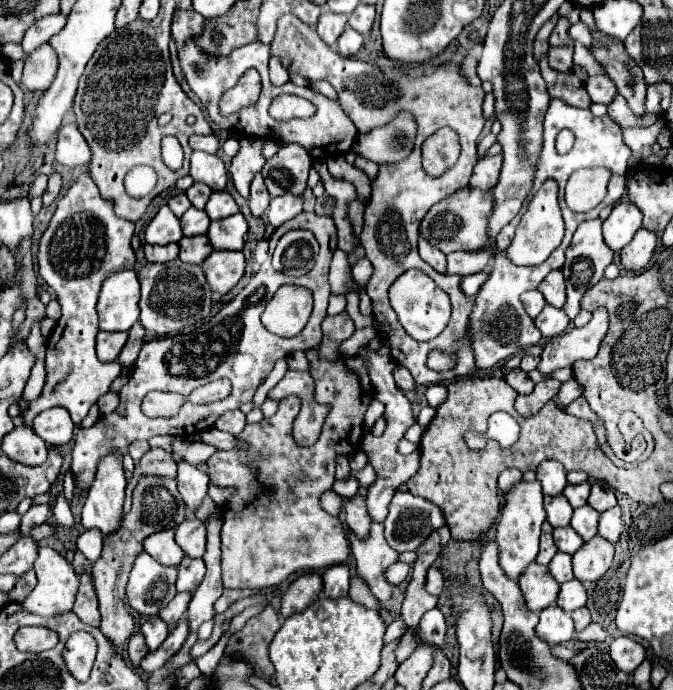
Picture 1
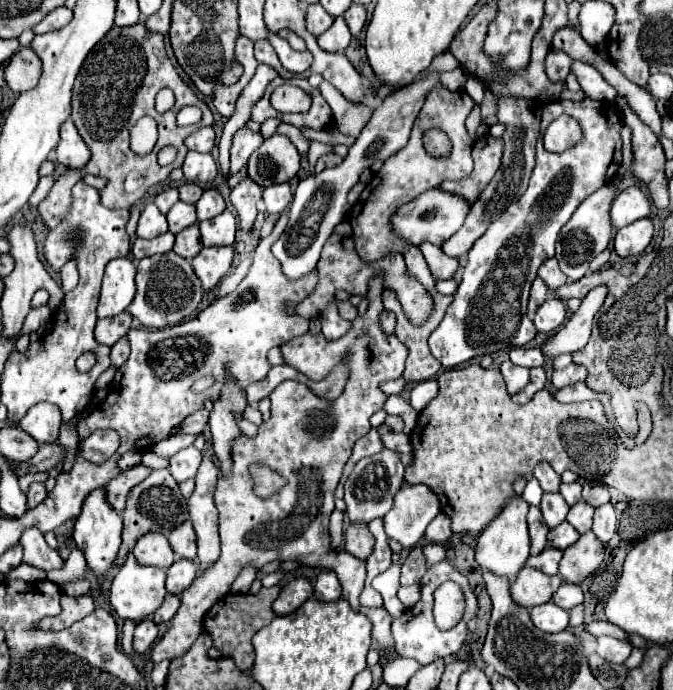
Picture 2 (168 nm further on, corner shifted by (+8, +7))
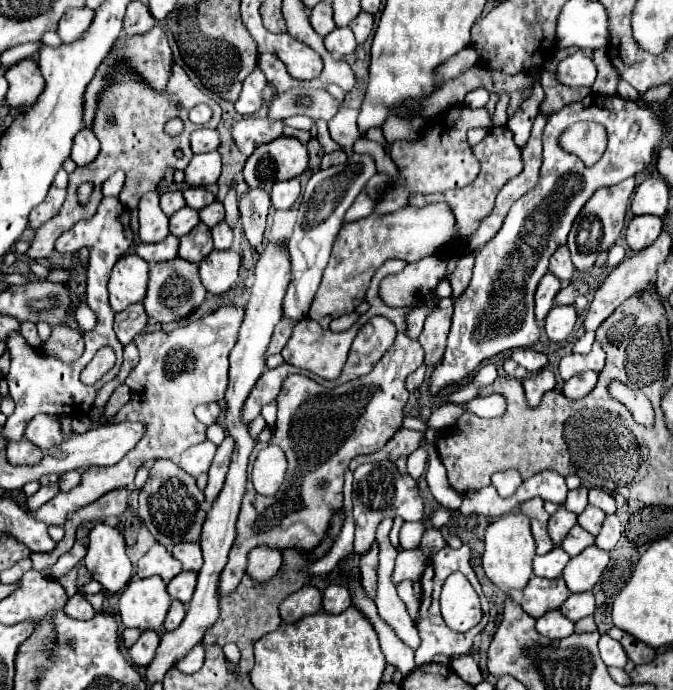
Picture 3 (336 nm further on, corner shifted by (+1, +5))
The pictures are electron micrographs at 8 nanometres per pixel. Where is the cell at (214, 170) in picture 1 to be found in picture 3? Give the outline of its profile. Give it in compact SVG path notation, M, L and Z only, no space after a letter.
M210 151L202 155L194 155L188 167L184 169L184 181L190 187L204 187L216 183L220 177L220 153Z

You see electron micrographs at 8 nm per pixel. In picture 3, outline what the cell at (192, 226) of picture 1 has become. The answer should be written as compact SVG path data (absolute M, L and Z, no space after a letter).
M182 207L178 213L174 213L170 217L170 233L176 237L184 237L186 233L190 233L196 225L200 223L198 219L198 211L190 209L190 207Z

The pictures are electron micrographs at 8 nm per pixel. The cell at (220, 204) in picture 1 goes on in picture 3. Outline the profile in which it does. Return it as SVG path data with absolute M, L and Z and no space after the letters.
M214 201L208 207L200 209L200 221L208 227L218 225L220 221L224 221L224 205L220 201Z

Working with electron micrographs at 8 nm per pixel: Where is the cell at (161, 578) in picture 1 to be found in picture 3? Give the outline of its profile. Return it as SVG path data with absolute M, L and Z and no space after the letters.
M156 575L128 583L118 601L124 627L136 627L140 631L160 629L168 607L170 595L166 591L166 583Z

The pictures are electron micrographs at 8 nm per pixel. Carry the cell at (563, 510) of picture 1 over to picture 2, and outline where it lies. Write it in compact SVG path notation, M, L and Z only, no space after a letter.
M543 493L543 499L541 499L541 513L545 517L545 523L553 529L557 527L561 521L565 521L567 517L567 511L569 511L569 505L561 499L559 493Z

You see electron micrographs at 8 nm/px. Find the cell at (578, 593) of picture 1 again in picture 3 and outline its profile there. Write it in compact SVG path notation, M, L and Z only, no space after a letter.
M590 591L588 593L574 593L564 601L560 611L564 617L568 617L570 621L576 623L576 621L594 613L594 595Z

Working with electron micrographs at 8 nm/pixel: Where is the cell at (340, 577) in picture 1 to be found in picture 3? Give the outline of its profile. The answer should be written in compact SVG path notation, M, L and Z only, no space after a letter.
M330 585L324 591L324 611L326 613L342 613L350 605L352 605L352 601L350 601L350 593L346 587Z

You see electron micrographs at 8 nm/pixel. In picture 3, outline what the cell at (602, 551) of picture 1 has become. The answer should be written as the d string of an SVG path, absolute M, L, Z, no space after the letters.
M596 545L586 547L578 557L572 557L562 573L570 593L582 593L592 591L592 587L598 583L602 571L608 565L608 553L598 549Z

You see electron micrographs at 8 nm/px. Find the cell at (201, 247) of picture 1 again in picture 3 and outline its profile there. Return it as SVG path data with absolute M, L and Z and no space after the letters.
M198 223L188 235L180 239L180 257L200 263L212 251L212 235L204 223Z

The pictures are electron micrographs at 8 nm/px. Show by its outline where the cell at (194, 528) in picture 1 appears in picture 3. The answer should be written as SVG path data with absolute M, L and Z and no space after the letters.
M178 543L172 549L174 559L182 563L184 571L200 571L202 569L202 549L200 543Z

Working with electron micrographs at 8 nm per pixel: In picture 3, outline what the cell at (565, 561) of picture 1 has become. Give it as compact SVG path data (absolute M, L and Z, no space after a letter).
M554 547L550 553L534 557L534 575L546 577L546 579L556 579L562 575L568 561L570 561L568 553L562 547Z

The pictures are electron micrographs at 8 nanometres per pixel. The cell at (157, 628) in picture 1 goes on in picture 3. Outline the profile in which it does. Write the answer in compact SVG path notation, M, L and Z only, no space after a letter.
M144 631L144 633L140 635L140 639L128 649L128 655L130 655L134 667L146 669L146 667L150 665L150 661L154 659L154 655L156 655L158 643L160 643L158 633L154 633L154 631Z

